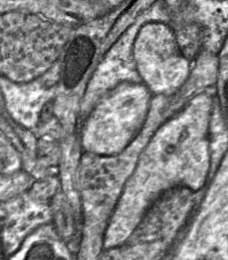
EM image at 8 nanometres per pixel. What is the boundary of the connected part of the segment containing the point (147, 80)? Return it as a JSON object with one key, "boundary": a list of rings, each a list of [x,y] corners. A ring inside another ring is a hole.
{"boundary":[[[149,22],[141,27],[134,42],[133,54],[143,83],[152,94],[173,96],[191,71],[192,61],[182,55],[171,27],[162,22]]]}

